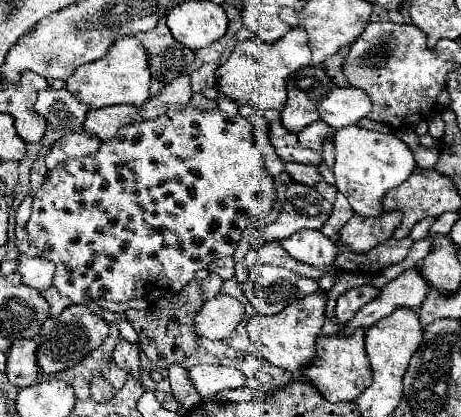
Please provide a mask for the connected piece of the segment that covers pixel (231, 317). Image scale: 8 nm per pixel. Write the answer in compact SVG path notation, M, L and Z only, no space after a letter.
M219 294L203 304L195 316L195 332L203 338L225 340L243 318L243 304L227 294Z

